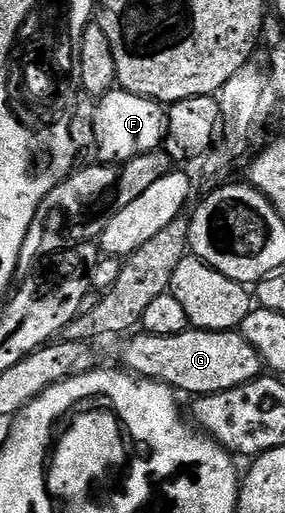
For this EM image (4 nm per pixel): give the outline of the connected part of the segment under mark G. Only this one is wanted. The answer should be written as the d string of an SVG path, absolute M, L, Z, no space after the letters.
M187 329L184 333L176 333L168 337L134 333L126 340L128 340L127 343L122 347L121 363L125 370L144 379L155 379L158 383L173 387L175 392L183 393L182 391L187 391L190 397L224 393L228 389L236 389L248 381L259 378L264 371L263 361L256 353L256 349L252 349L250 342L243 337L241 330L238 329L233 331Z

